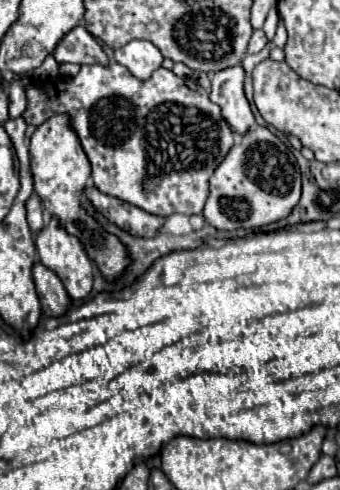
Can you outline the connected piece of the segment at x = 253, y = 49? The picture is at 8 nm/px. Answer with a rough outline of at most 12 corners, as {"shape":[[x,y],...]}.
{"shape":[[254,30],[248,54],[260,52],[268,40],[262,30]]}

